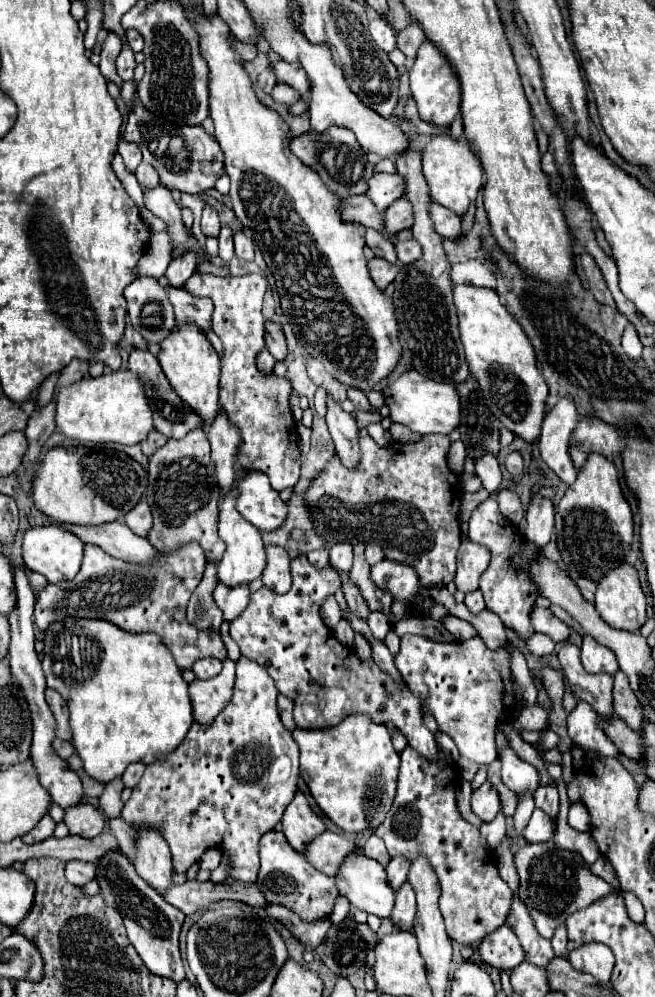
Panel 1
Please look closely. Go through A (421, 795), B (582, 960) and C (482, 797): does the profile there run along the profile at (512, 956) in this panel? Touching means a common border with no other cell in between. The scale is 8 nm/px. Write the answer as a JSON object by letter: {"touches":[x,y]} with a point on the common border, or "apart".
{"A":{"touches":[491,931]},"B":"apart","C":"apart"}

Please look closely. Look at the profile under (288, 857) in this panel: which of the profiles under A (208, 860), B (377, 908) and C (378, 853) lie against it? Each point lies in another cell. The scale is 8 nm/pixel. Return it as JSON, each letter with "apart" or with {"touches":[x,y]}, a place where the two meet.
{"A":"apart","B":{"touches":[335,885]},"C":"apart"}

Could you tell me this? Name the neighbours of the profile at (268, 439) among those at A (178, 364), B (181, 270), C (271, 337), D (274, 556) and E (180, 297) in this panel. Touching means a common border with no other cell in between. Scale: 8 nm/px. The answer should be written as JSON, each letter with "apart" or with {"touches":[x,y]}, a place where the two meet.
{"A":{"touches":[220,383]},"B":{"touches":[189,278]},"C":{"touches":[264,334]},"D":"apart","E":{"touches":[200,298]}}

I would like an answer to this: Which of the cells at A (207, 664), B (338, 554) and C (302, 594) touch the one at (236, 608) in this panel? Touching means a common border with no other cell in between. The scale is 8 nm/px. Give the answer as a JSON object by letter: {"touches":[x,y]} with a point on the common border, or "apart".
{"A":"apart","B":"apart","C":{"touches":[243,609]}}

